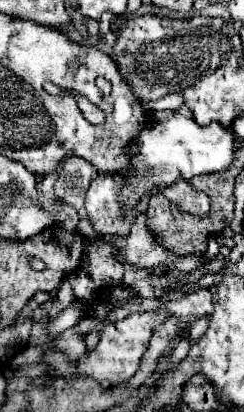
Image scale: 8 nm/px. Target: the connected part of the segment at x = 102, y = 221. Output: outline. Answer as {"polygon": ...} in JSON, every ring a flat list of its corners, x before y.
{"polygon":[[100,175,90,183,86,191,86,217,90,219,96,233,116,233,128,237,136,215,146,213,146,197,142,197,138,203,136,213,122,213,122,205,118,201,120,191,122,183,118,183,118,175]]}

